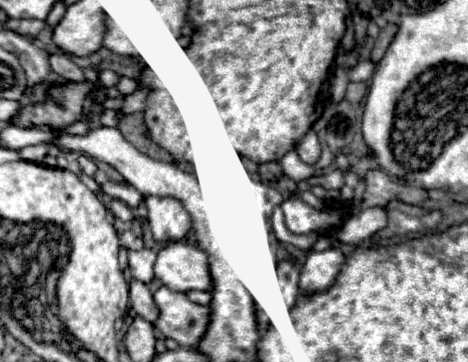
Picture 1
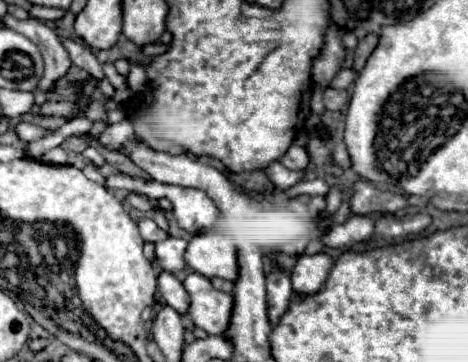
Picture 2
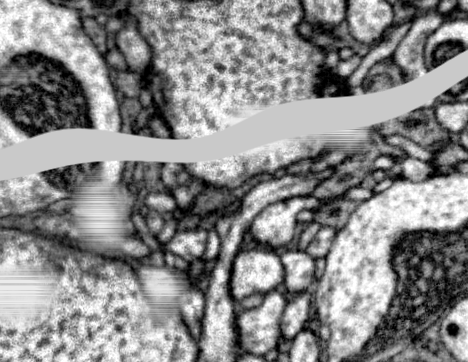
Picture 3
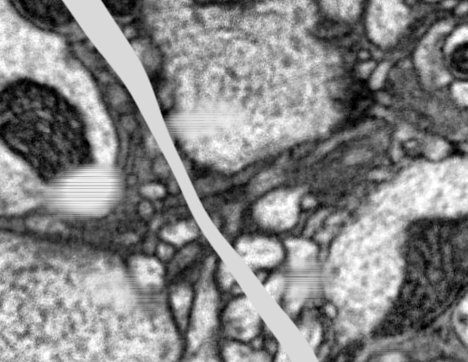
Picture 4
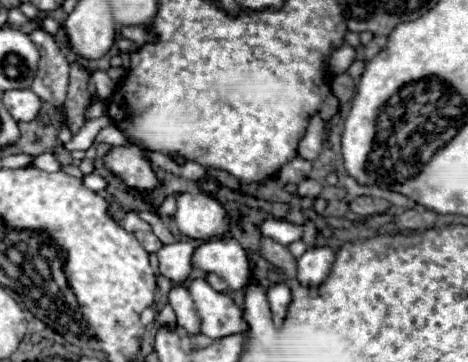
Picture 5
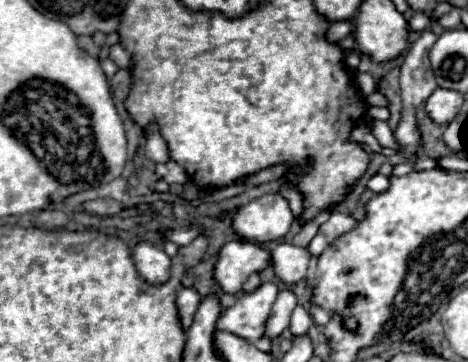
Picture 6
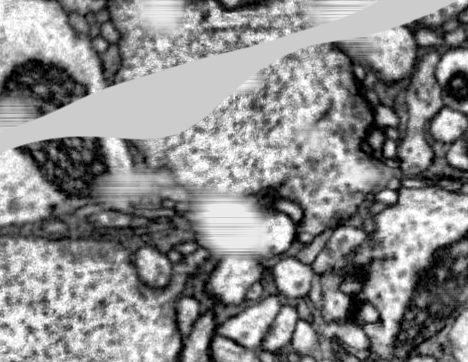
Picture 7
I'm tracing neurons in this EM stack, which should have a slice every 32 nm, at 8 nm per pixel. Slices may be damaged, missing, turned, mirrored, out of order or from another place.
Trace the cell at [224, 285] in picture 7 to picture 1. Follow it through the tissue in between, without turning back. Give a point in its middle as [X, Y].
[181, 268]

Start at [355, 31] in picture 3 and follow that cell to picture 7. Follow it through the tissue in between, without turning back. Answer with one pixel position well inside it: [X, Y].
[390, 48]

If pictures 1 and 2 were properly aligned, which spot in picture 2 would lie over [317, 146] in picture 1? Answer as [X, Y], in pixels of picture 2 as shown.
[301, 154]

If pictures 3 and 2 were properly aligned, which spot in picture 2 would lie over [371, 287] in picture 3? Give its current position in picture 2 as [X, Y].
[98, 278]

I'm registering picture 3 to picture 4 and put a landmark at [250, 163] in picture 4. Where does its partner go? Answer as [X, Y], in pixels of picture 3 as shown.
[247, 180]

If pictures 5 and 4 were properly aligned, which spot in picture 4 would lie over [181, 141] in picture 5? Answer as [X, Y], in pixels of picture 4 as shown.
[296, 135]

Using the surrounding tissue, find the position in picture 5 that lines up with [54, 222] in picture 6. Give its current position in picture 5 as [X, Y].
[413, 222]

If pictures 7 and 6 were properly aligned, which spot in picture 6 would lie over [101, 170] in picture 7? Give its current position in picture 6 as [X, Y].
[96, 153]

